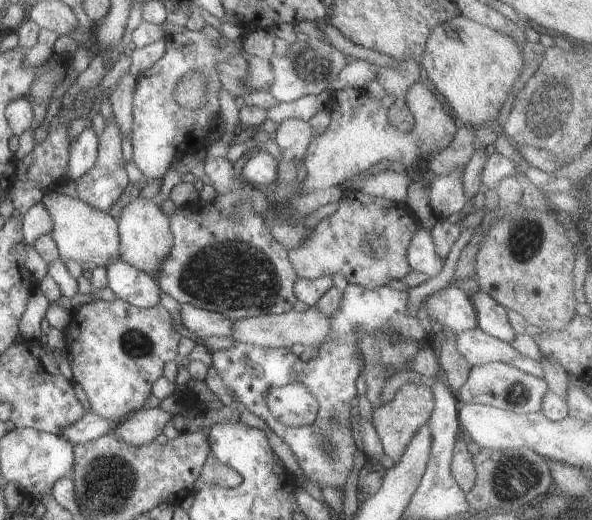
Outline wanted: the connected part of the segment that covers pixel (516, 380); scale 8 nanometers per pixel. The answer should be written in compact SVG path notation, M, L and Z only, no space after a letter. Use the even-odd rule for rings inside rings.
M492 361L473 365L468 380L459 390L458 401L465 405L490 405L511 413L535 413L541 410L549 386L544 379L522 372L506 363Z

